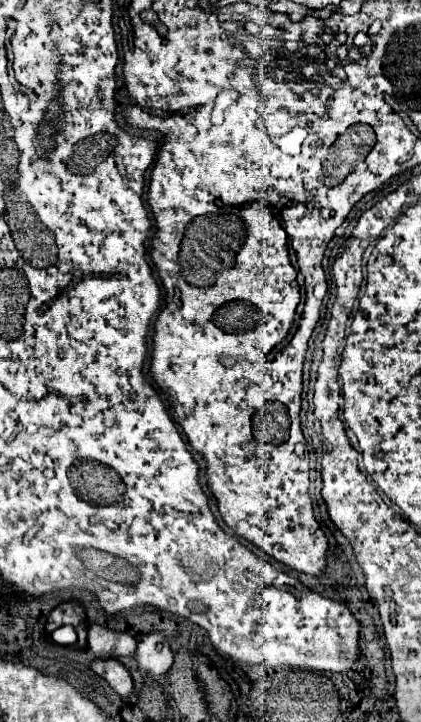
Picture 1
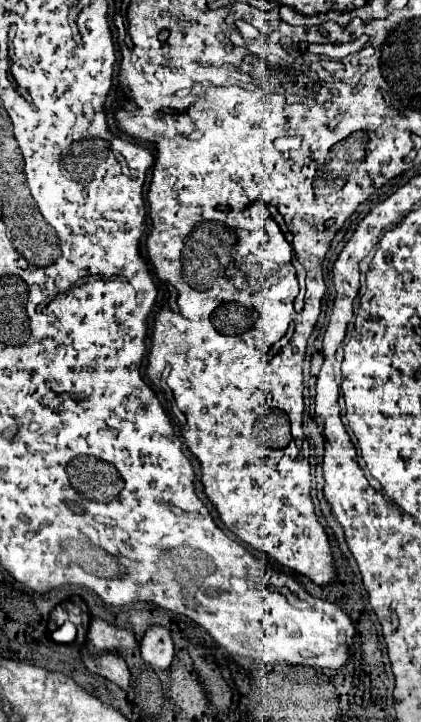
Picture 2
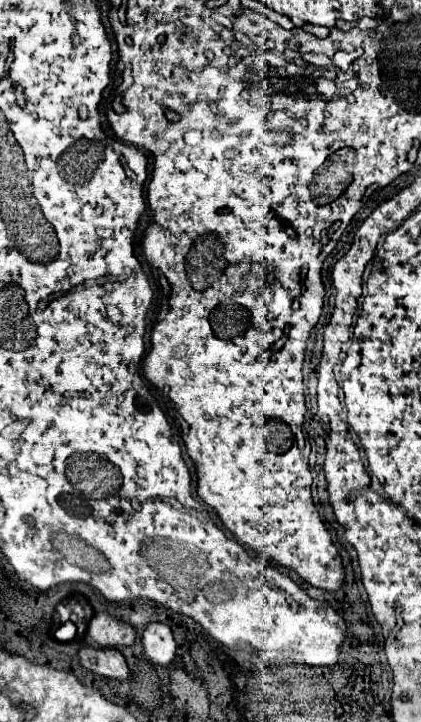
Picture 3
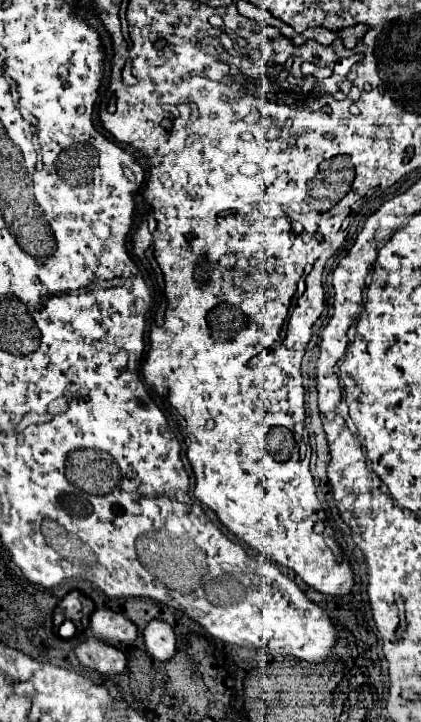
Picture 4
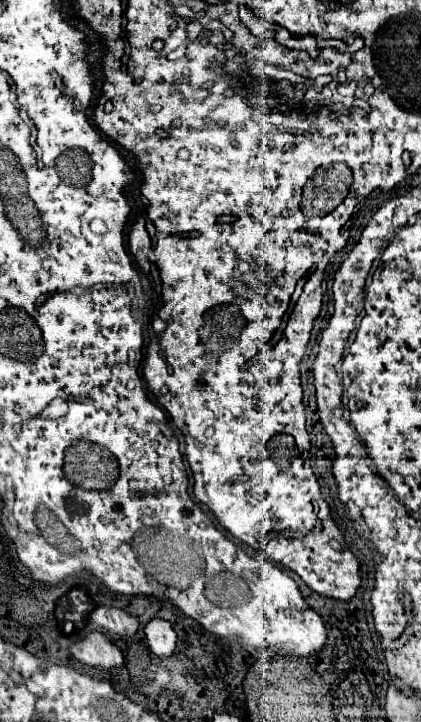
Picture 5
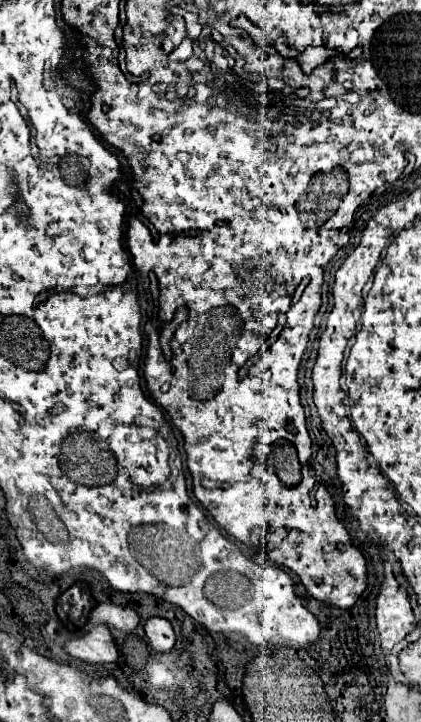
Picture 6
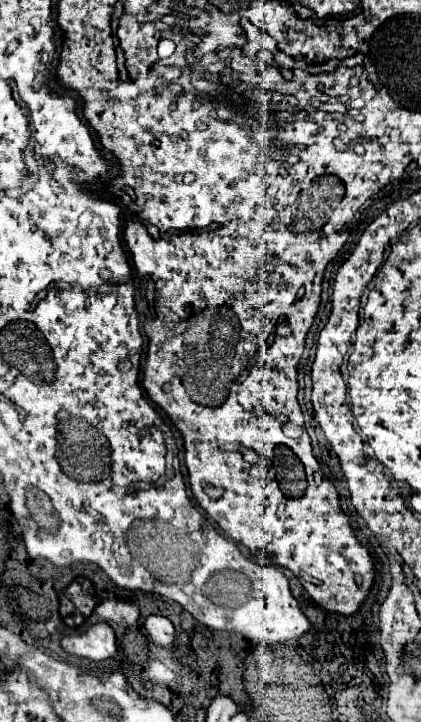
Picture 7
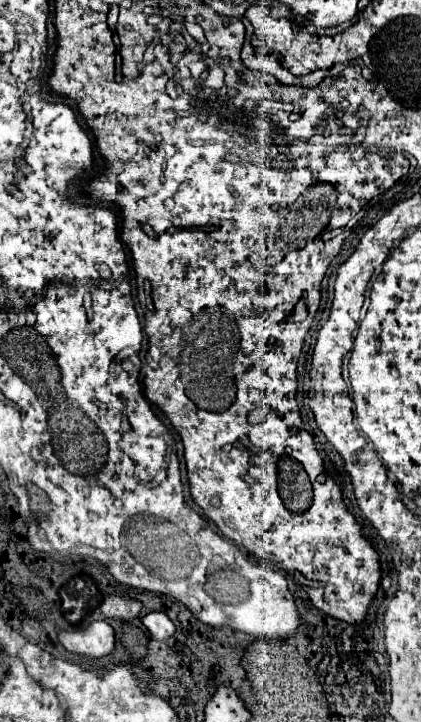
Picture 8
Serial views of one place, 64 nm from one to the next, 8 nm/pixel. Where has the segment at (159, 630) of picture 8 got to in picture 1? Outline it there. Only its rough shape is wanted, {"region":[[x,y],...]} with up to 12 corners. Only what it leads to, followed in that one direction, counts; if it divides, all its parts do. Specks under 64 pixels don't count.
{"region":[[160,632],[138,642],[138,668],[160,678],[172,666],[172,652]]}

